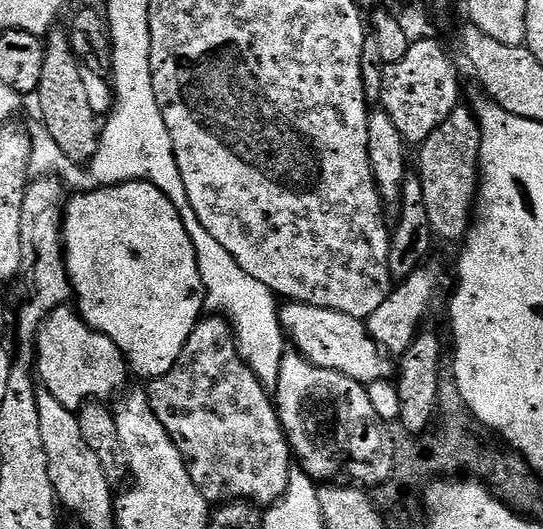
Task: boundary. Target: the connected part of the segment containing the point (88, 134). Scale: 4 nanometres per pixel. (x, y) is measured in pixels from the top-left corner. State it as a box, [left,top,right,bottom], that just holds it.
[38,31,102,162]

